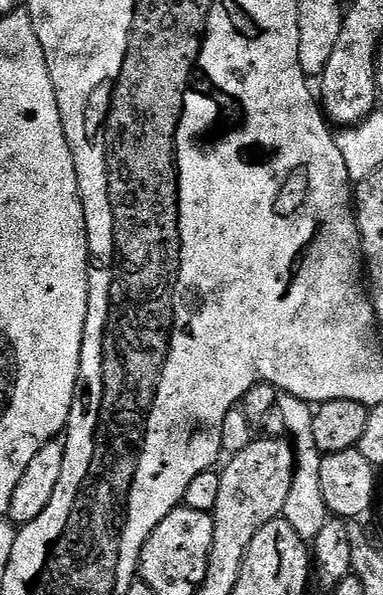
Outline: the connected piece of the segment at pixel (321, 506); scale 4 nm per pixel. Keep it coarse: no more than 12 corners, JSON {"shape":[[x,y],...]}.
{"shape":[[277,391],[296,457],[282,516],[305,541],[330,519],[309,401]]}

